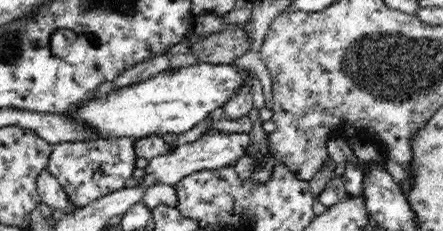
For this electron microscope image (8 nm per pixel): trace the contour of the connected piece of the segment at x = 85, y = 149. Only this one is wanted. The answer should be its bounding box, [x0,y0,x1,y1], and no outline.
[47,137,138,209]

